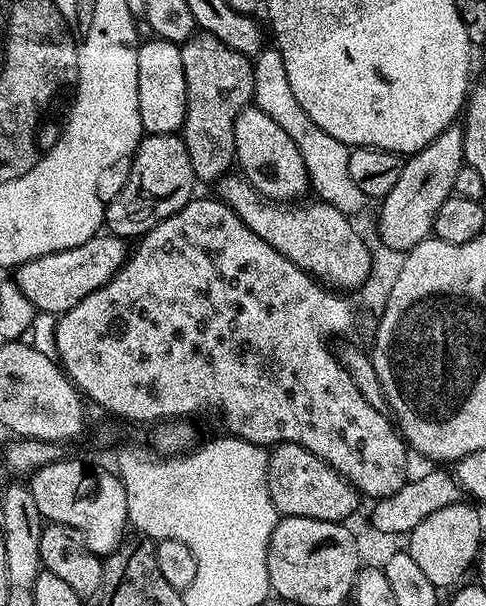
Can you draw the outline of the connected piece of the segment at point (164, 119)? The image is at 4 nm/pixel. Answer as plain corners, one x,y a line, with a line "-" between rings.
142,40
137,47
139,63
139,119
146,134
180,134
185,127
187,79
183,75
181,45
176,41

